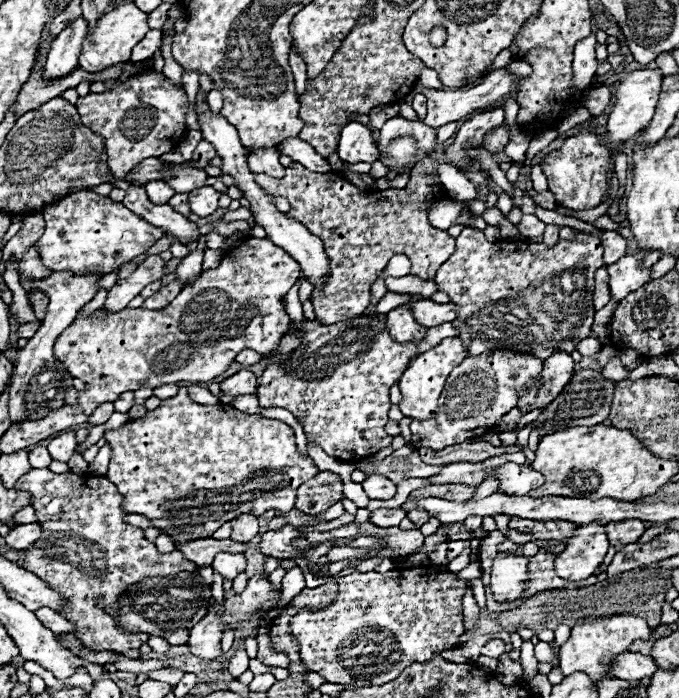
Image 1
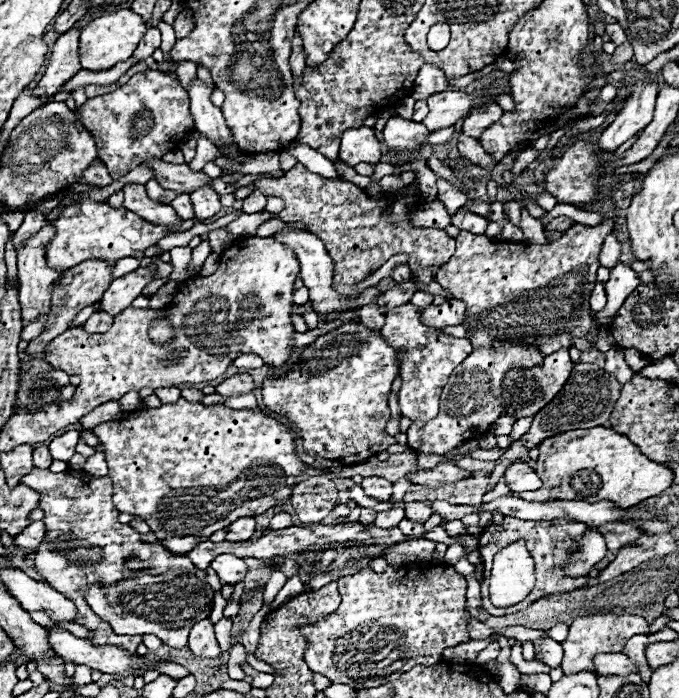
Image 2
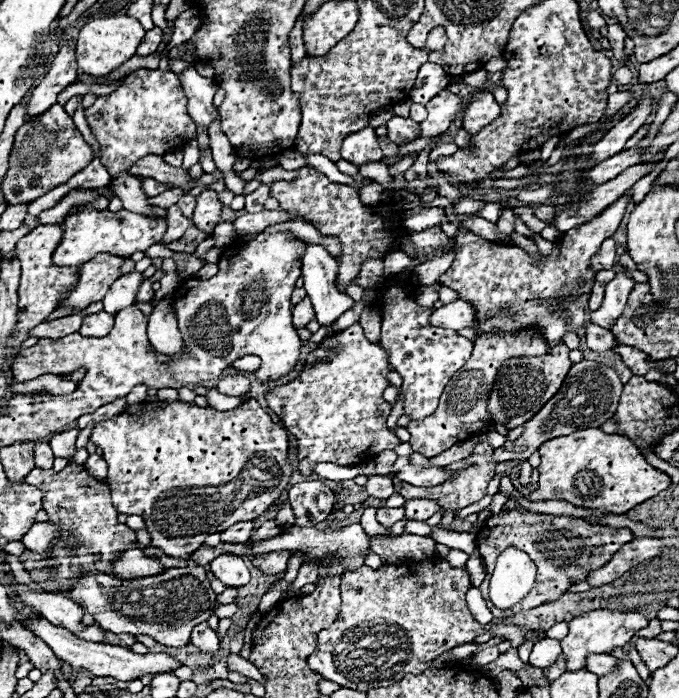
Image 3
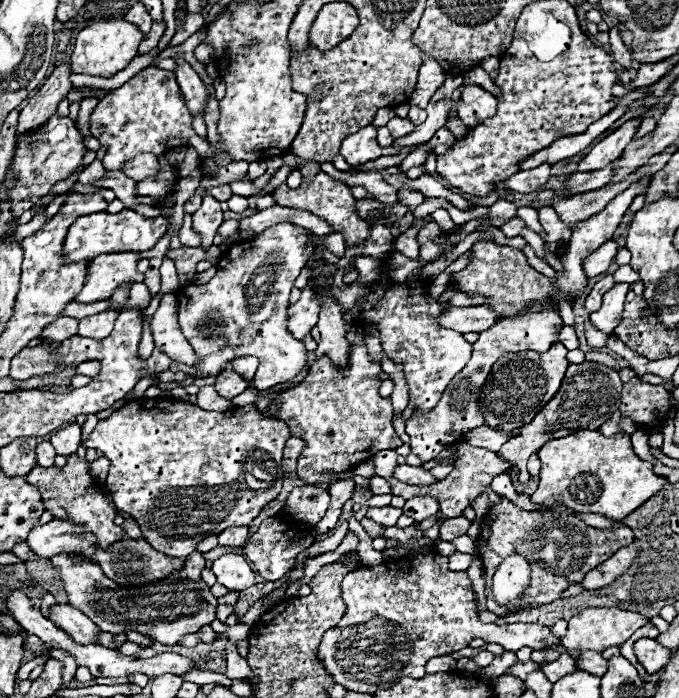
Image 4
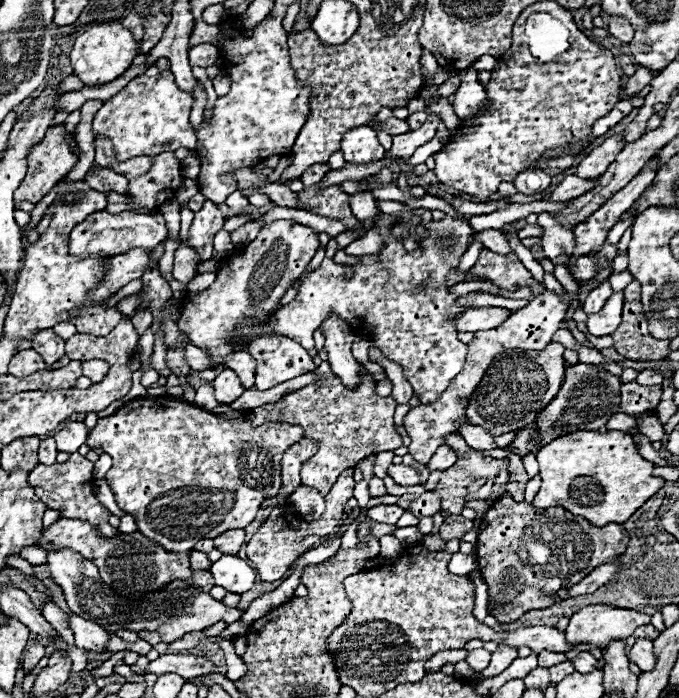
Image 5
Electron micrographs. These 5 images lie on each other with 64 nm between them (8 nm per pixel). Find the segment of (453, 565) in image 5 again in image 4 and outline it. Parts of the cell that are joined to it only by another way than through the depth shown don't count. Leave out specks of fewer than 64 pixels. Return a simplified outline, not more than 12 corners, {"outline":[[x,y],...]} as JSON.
{"outline":[[454,552],[450,558],[452,570],[466,570],[474,556]]}

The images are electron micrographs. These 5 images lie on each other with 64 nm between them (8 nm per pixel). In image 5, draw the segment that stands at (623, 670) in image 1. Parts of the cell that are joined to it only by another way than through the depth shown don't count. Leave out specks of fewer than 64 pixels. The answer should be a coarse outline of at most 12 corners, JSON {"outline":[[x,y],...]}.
{"outline":[[590,652],[572,658],[576,672],[600,670],[600,660]]}

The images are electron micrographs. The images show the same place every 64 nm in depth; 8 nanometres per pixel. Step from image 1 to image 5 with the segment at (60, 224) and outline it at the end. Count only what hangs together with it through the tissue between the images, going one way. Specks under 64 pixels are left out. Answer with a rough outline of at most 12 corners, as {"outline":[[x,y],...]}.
{"outline":[[94,212],[70,232],[72,256],[152,250],[162,214]]}

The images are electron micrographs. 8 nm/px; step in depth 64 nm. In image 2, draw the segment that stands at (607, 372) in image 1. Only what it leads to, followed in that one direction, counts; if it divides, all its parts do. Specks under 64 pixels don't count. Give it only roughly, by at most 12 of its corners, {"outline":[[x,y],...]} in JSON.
{"outline":[[622,350],[606,352],[604,370],[614,372],[620,384],[634,376],[622,358]]}

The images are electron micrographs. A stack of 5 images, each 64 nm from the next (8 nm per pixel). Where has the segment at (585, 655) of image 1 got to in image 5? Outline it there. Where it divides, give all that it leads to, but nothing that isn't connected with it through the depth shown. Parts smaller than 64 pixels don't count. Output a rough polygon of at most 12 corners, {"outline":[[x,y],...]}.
{"outline":[[586,606],[572,614],[568,644],[626,640],[648,614]]}

